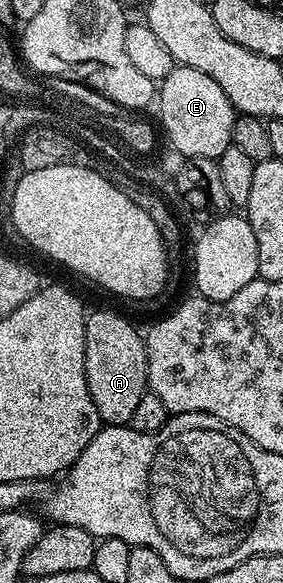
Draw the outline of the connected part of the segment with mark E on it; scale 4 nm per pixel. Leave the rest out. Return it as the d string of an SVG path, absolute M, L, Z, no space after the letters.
M175 65L160 81L156 91L156 108L162 118L162 127L170 138L169 146L191 159L204 157L217 160L224 149L232 146L236 112L224 89L200 73L200 69Z

